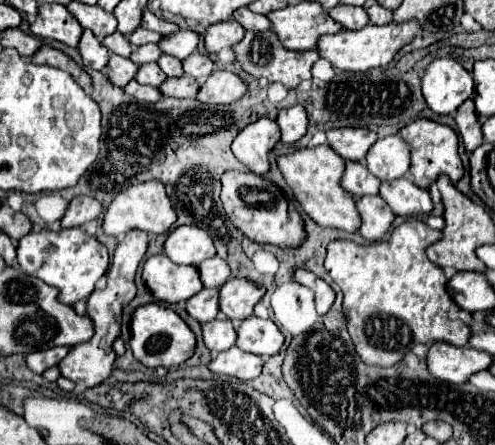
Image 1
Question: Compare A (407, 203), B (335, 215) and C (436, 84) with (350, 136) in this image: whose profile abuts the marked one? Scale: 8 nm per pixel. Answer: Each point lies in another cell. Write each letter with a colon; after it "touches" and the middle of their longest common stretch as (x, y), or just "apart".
A: apart
B: touches (336, 152)
C: apart

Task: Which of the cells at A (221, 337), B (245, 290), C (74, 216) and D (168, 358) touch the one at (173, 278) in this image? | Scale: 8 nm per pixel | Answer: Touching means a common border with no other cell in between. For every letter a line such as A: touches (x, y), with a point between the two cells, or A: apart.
A: apart
B: apart
C: apart
D: touches (161, 302)

